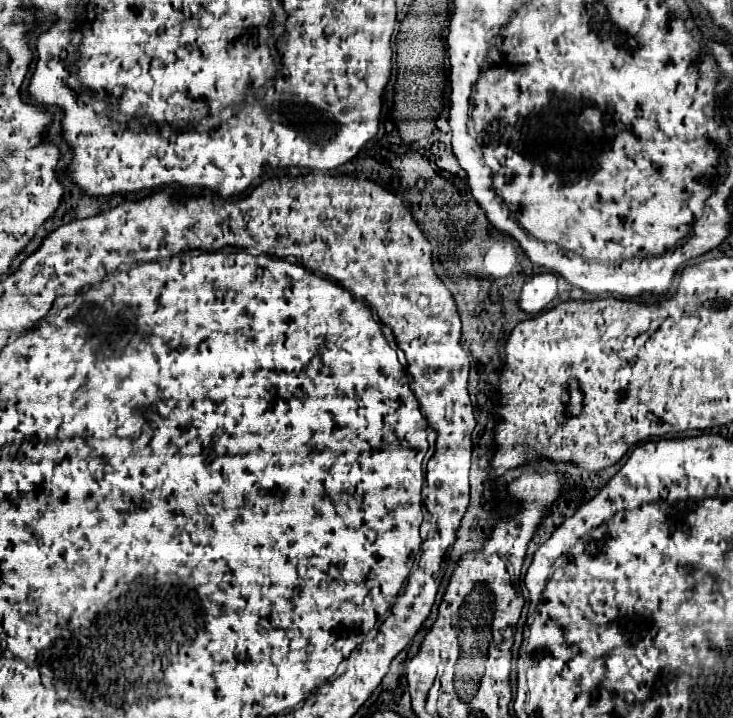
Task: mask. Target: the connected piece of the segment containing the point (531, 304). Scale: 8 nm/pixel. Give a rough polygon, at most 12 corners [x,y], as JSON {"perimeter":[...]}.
{"perimeter":[[552,273],[536,275],[518,299],[518,309],[538,315],[558,293]]}

